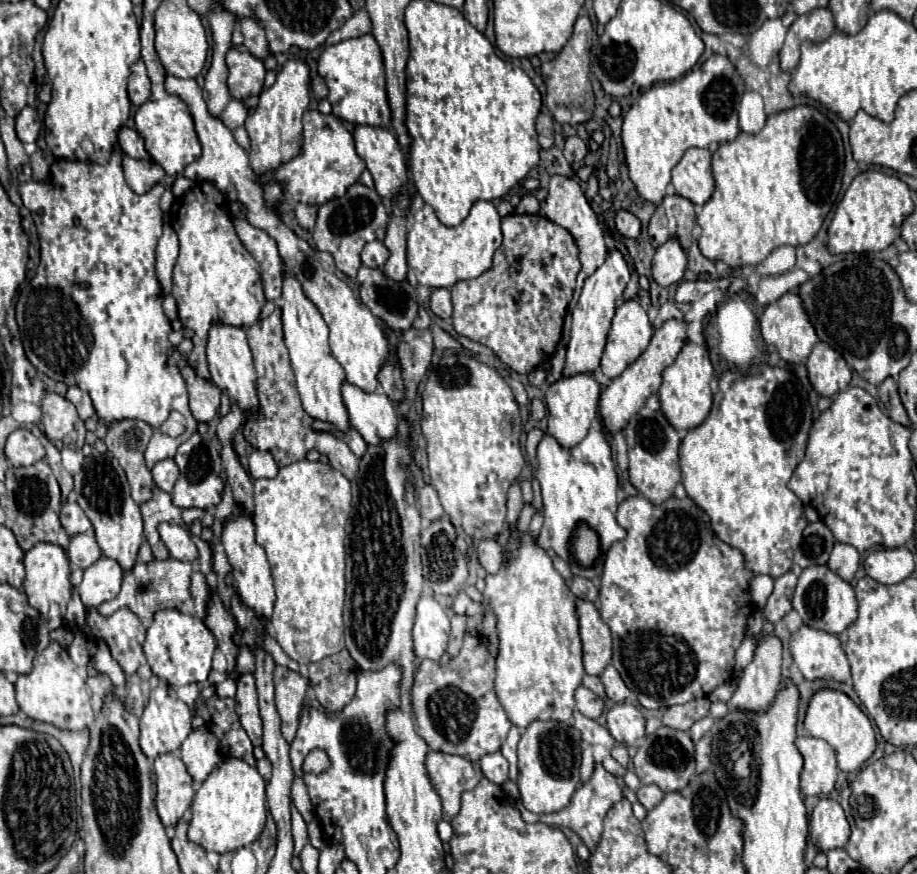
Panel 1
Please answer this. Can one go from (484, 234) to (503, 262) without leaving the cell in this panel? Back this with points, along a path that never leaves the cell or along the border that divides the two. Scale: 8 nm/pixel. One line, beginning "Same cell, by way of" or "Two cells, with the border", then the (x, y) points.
Two cells, with the border (468, 280), (481, 276), (481, 274), (484, 274), (491, 268), (495, 252), (502, 244), (502, 228), (500, 225), (502, 217)

